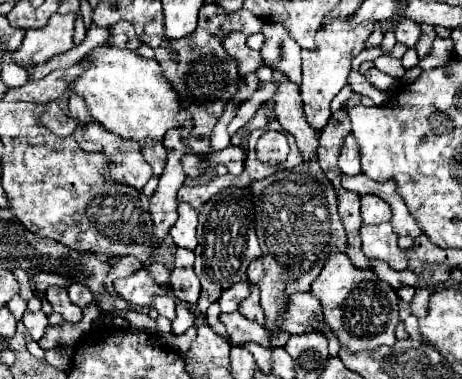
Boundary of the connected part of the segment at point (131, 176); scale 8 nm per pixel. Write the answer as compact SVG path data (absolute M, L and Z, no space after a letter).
M99 122L87 124L87 128L85 128L85 138L91 140L91 142L95 142L95 144L99 144L99 146L103 146L105 156L113 162L111 172L107 172L107 176L111 176L111 180L119 180L119 182L131 184L133 188L143 188L143 186L147 184L147 180L151 178L153 172L151 172L151 166L147 164L145 156L143 156L143 152L141 152L141 144L139 144L137 140L125 140L125 138L121 138L121 136L109 132L109 130L105 130Z

